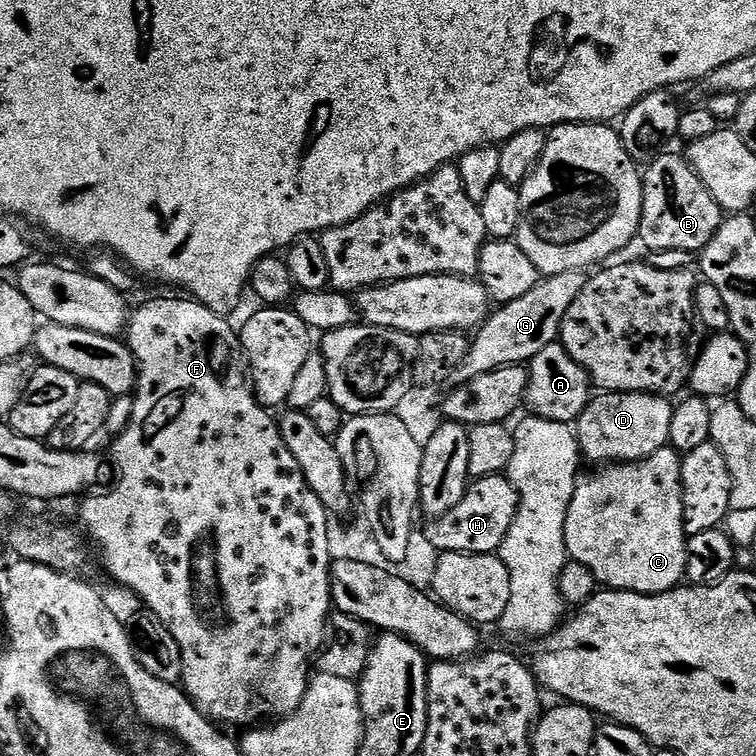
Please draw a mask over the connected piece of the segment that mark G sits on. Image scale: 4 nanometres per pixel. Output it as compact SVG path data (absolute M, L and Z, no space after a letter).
M583 271L549 276L541 279L540 284L534 286L534 290L530 290L530 294L522 294L522 298L514 298L514 302L499 305L475 333L476 340L474 336L468 345L466 358L452 372L451 383L453 385L465 384L482 374L490 374L499 368L527 365L538 354L542 354L542 350L546 350L546 346L557 343L560 327L566 318L566 310L570 310L570 306L574 306L574 298L578 298L578 294L582 294L587 281L588 276Z

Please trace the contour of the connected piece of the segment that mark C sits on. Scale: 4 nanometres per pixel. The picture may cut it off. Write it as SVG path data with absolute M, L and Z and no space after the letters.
M666 446L644 460L635 460L632 464L610 464L577 479L574 498L566 514L566 550L571 559L594 574L597 585L618 592L653 596L670 591L685 579L688 537L684 534L681 459L681 453Z

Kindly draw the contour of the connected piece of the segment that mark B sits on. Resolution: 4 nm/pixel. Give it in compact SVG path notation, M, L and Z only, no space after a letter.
M661 154L647 165L643 173L642 218L640 219L639 243L648 247L649 253L662 251L690 251L699 254L714 238L720 224L726 218L723 208L714 202L710 190L698 178L691 164L683 155Z

